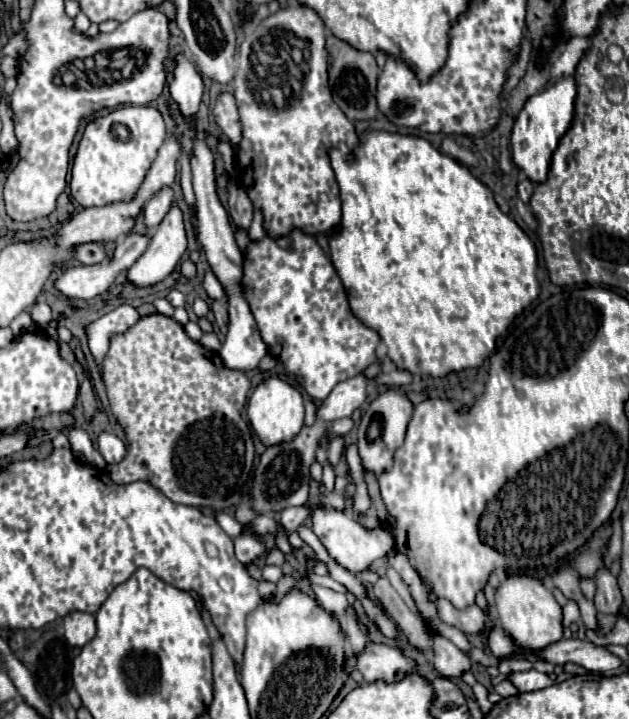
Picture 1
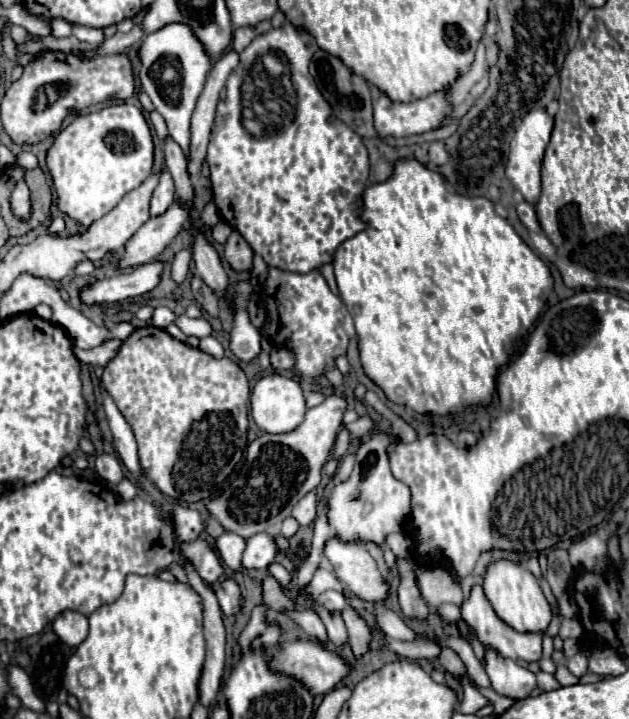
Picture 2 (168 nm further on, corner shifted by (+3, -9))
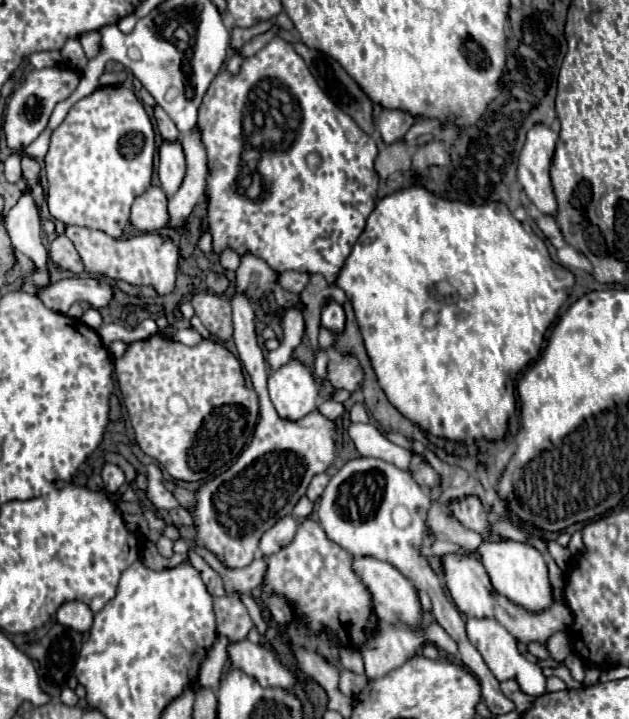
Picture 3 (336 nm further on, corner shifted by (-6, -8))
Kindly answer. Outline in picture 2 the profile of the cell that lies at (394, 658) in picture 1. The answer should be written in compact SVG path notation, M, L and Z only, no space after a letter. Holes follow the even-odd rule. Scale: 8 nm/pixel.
M316 640L282 642L276 658L272 660L272 668L286 672L290 676L298 676L298 680L302 680L302 684L306 684L306 688L310 688L310 692L314 692L314 696L328 694L332 688L336 688L338 682L342 682L350 674L350 666L340 656L340 652L326 648L324 644L320 644Z

